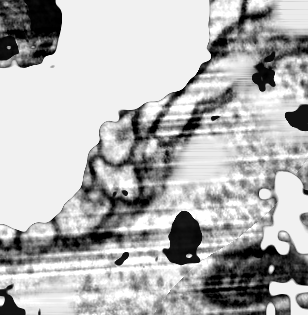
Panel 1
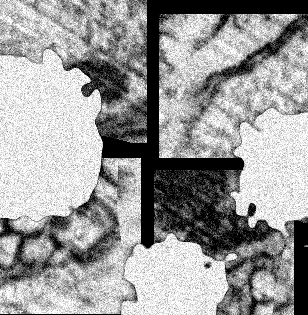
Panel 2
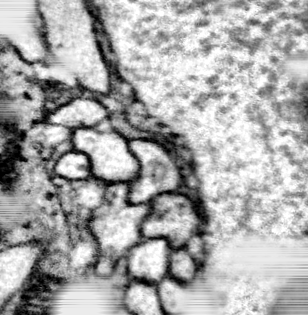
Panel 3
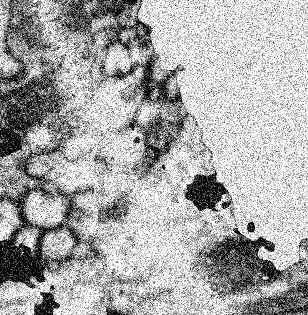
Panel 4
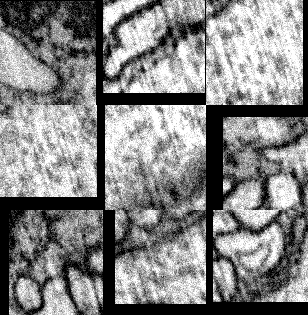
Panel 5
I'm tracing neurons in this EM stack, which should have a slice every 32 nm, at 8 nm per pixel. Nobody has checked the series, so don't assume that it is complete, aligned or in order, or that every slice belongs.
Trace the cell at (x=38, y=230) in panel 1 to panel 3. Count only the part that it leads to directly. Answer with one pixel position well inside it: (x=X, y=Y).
(x=183, y=268)

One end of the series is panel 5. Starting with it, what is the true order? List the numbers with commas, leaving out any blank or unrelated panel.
5, 3, 2, 4, 1

